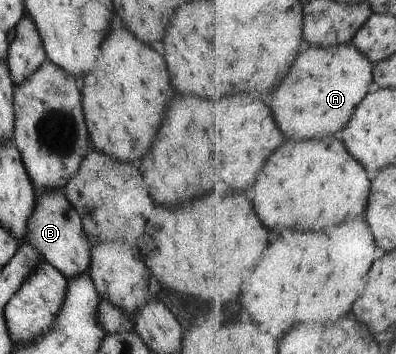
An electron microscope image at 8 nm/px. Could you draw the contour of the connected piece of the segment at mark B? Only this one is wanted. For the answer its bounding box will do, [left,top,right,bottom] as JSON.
[24,189,92,279]

